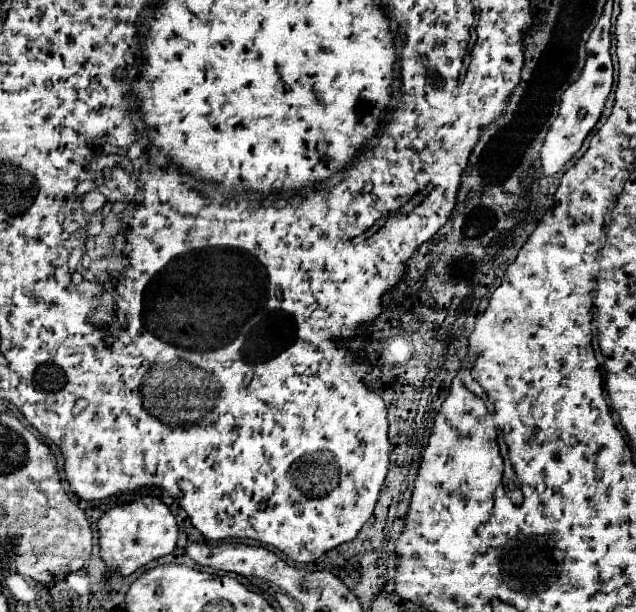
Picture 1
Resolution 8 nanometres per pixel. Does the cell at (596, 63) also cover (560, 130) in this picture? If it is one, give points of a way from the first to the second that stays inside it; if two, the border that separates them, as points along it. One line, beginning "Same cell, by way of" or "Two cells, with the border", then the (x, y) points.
Same cell, by way of (570, 108), (566, 127)

